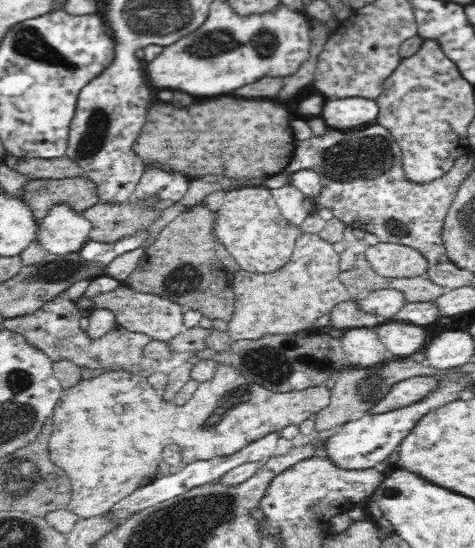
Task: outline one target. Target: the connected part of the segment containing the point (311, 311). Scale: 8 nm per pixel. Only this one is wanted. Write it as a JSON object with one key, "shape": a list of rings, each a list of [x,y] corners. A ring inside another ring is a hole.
{"shape":[[[300,233],[294,243],[290,261],[272,273],[238,271],[233,275],[234,311],[227,332],[211,330],[204,347],[225,350],[233,340],[239,342],[264,338],[266,335],[305,333],[316,319],[331,315],[332,308],[352,297],[339,278],[338,249],[317,234]]]}

